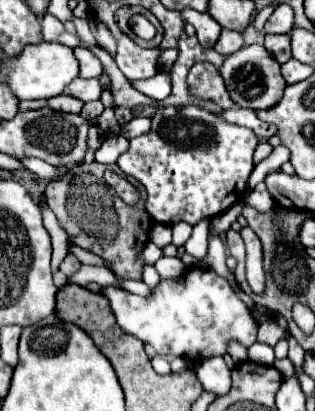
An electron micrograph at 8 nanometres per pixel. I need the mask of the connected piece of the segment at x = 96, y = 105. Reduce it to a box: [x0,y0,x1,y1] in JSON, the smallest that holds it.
[80,101,104,121]

